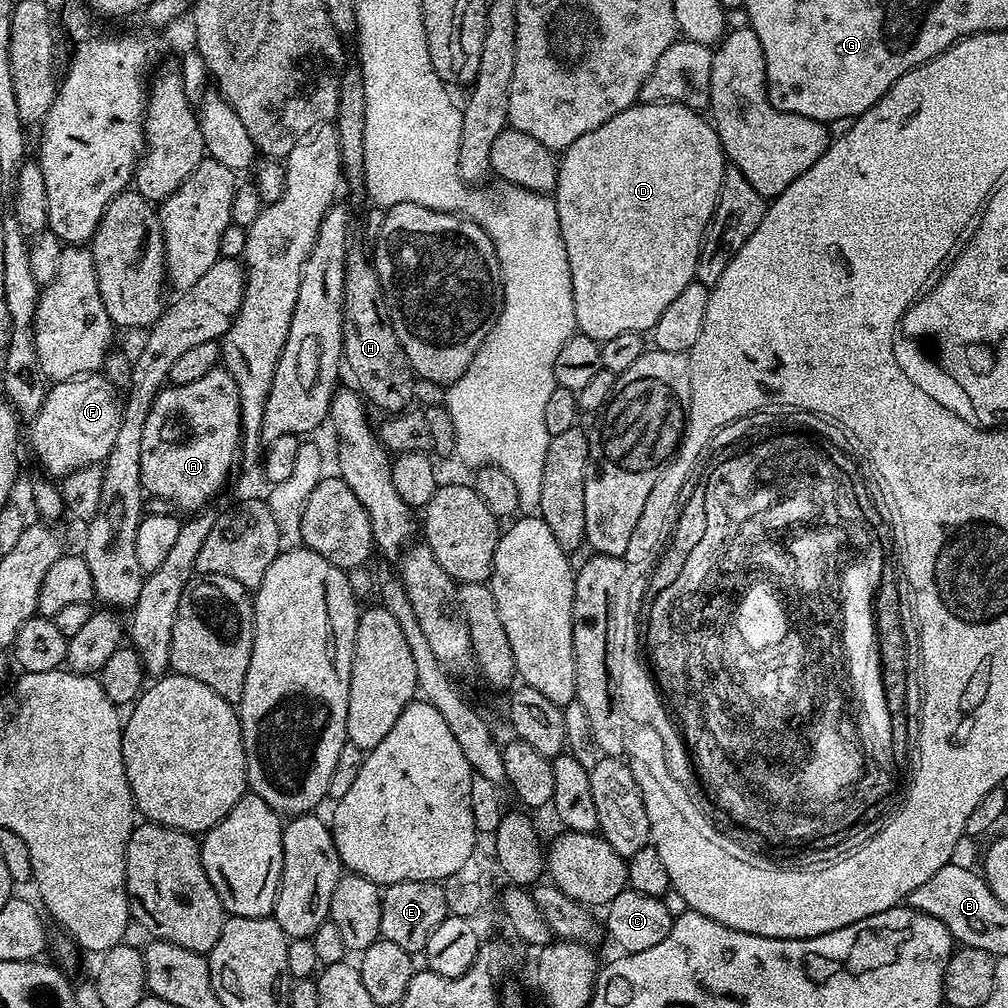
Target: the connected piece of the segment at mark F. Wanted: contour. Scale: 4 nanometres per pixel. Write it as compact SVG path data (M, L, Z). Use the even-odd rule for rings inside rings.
M100 374L81 376L81 380L61 380L47 389L43 406L31 417L32 429L26 432L33 454L44 463L52 478L63 478L91 464L103 465L118 435L122 400L116 397L112 381Z

